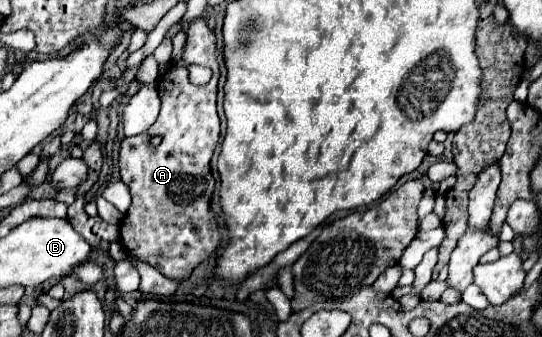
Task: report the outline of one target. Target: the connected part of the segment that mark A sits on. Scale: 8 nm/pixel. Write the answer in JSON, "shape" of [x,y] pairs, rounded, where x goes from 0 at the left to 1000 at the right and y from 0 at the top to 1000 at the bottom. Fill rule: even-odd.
{"shape":[[[375,50],[349,68],[345,92],[345,128],[338,145],[338,181],[330,193],[312,187],[312,205],[290,234],[290,270],[297,288],[297,329],[290,359],[260,401],[234,407],[223,418],[220,448],[220,496],[223,496],[223,531],[242,561],[242,614],[231,632],[231,644],[220,662],[220,715],[231,727],[231,739],[249,757],[260,774],[271,774],[279,792],[297,804],[304,822],[323,834],[341,834],[352,822],[356,798],[375,780],[400,733],[404,733],[404,674],[397,662],[397,638],[386,614],[389,573],[397,555],[397,531],[389,519],[389,466],[404,412],[404,347],[397,323],[400,294],[400,240],[404,240],[404,181],[400,181],[400,116],[393,92],[382,80],[382,62]],[[345,193],[375,193],[393,205],[393,234],[367,258],[356,252],[345,228]],[[279,407],[301,407],[301,418],[282,436],[275,418]]]}

